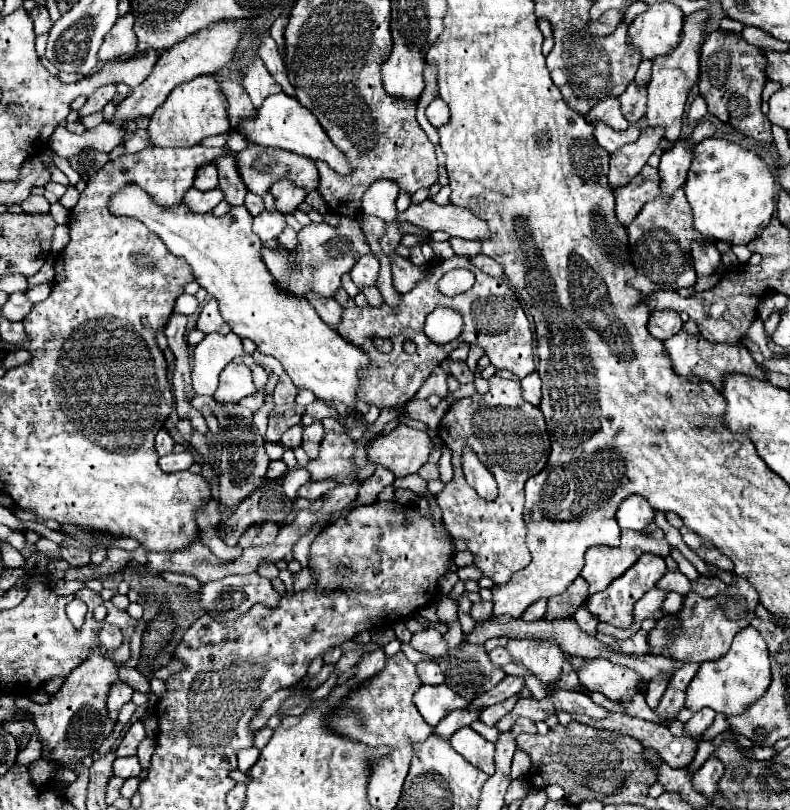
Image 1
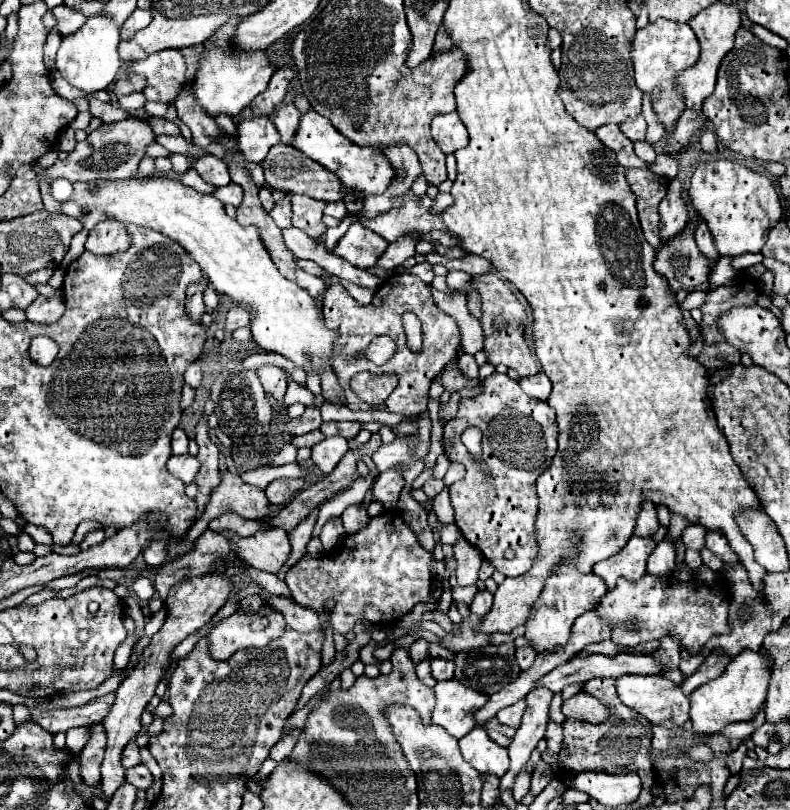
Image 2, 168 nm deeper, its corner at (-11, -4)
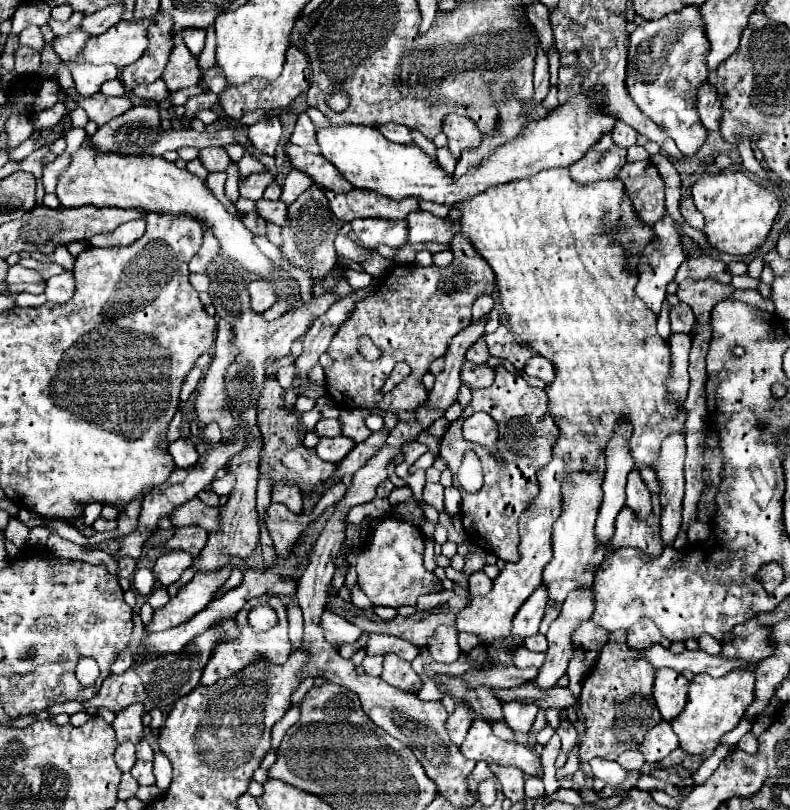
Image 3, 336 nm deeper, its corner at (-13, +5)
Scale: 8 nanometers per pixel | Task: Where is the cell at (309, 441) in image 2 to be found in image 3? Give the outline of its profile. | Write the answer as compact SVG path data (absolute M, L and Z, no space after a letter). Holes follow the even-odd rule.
M328 418L328 420L320 420L314 428L320 436L340 436L340 420L338 418Z

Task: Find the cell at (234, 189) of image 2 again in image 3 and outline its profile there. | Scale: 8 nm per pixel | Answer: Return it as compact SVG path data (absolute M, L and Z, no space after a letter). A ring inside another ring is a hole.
M272 172L250 174L248 178L244 178L240 182L240 196L248 198L248 200L260 200L264 190L268 188L268 184L272 184L274 180L276 180L276 176Z

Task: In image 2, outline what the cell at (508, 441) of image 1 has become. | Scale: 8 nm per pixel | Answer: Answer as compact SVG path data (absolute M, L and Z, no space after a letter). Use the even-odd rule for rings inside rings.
M494 373L484 381L484 391L474 399L462 399L458 415L444 425L444 451L448 459L466 467L466 477L450 487L456 525L464 539L480 549L486 561L506 577L518 577L530 571L538 555L538 539L534 535L538 513L536 479L546 471L558 447L554 415L556 413L548 403L528 397L518 381ZM466 427L478 427L484 435L482 457L490 469L490 479L482 475L480 467L460 441Z

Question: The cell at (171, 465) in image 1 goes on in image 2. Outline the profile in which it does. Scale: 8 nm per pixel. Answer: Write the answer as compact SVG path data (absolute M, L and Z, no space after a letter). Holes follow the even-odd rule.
M172 455L168 459L168 471L188 485L196 477L196 473L200 471L200 463L192 455L178 455L178 457Z

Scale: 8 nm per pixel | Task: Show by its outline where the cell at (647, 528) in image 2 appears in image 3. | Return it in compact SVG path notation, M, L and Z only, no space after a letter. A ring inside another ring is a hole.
M632 470L632 474L628 474L628 484L626 484L626 504L640 516L646 518L652 514L652 504L650 504L650 490L646 488L644 480L640 478L640 474L636 470Z

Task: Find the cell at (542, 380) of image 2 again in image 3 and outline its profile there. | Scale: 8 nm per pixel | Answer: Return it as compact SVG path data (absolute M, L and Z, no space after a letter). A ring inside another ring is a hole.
M532 356L532 358L530 358L530 362L526 364L524 372L526 372L528 376L542 378L542 380L548 384L548 382L552 382L552 376L554 376L554 366L552 366L546 358L542 358L542 356Z

